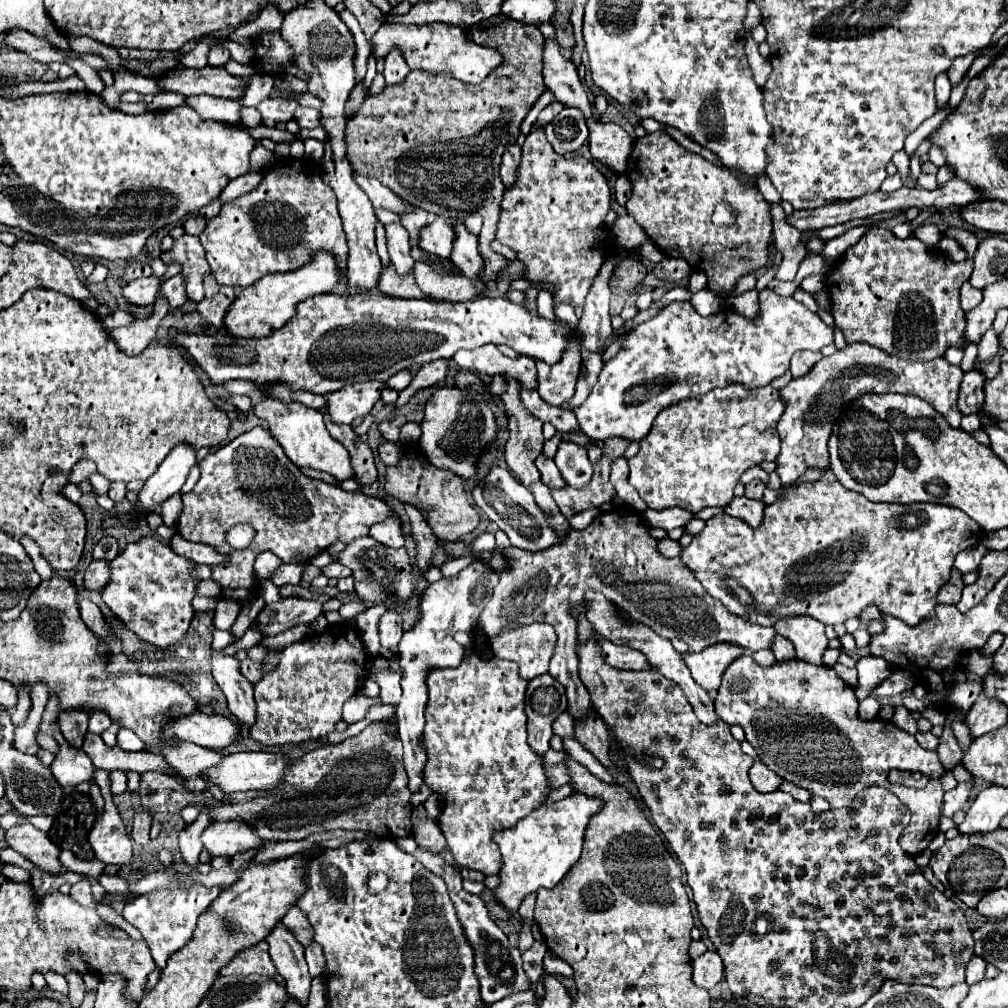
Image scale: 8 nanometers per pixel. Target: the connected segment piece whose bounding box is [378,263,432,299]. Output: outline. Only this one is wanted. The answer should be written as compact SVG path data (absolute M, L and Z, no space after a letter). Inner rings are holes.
M388 263L378 279L378 289L386 297L398 297L398 299L432 299L420 291L420 287L414 281L414 273L398 275L392 263Z

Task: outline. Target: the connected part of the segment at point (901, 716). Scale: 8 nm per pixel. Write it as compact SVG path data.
M898 705L898 707L894 707L894 715L892 715L892 719L890 719L896 727L900 727L902 731L906 731L906 733L910 733L910 735L916 735L916 721L912 719L912 715L910 715L910 711L904 707L904 705Z

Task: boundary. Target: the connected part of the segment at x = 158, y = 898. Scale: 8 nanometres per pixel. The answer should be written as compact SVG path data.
M192 883L190 887L184 889L178 887L158 889L146 895L138 895L134 901L126 903L122 909L122 917L142 933L142 937L150 945L156 967L164 969L168 957L190 940L192 931L197 925L197 918L212 905L221 891L220 887L204 887L200 883Z

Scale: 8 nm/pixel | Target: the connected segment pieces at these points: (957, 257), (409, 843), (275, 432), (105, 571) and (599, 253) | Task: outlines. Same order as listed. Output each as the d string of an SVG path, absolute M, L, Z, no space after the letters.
M944 237L942 241L940 241L940 249L944 251L944 255L946 257L950 257L952 261L964 261L968 255L966 255L966 251L962 249L962 245L960 243L956 243L954 239L950 239L950 237Z
M394 839L400 849L404 849L406 853L410 855L416 855L416 859L420 859L420 863L434 875L442 877L448 885L448 893L450 893L450 899L456 907L456 913L458 913L458 919L464 927L464 933L474 949L474 955L476 955L476 975L480 975L480 987L482 987L482 995L484 995L484 1001L488 1005L508 997L508 995L516 995L516 993L522 993L522 991L530 991L532 989L532 983L530 979L526 977L524 969L522 969L522 957L520 957L520 951L510 947L508 943L508 937L502 933L502 929L490 919L484 903L480 901L478 895L472 895L472 893L466 893L462 889L462 877L458 873L458 869L454 865L450 865L444 857L440 855L428 855L426 851L420 851L414 843L414 839Z
M266 397L254 407L256 417L264 419L268 423L268 429L272 437L282 445L286 457L296 465L296 467L312 467L318 471L326 471L334 475L336 479L350 479L352 477L352 467L350 467L350 455L348 451L336 443L324 425L322 413L316 409L310 409L298 401L280 401Z
M107 560L92 561L84 574L84 587L88 590L101 590L110 580L110 566Z
M534 127L522 145L518 183L504 195L496 239L518 253L518 261L526 265L526 277L530 281L546 281L558 287L554 301L566 301L572 307L578 307L584 305L584 299L590 291L590 283L596 277L600 263L606 259L606 249L612 249L604 227L606 209L610 209L610 187L606 177L592 165L592 161L578 153L554 153L552 145L544 135L544 129Z

